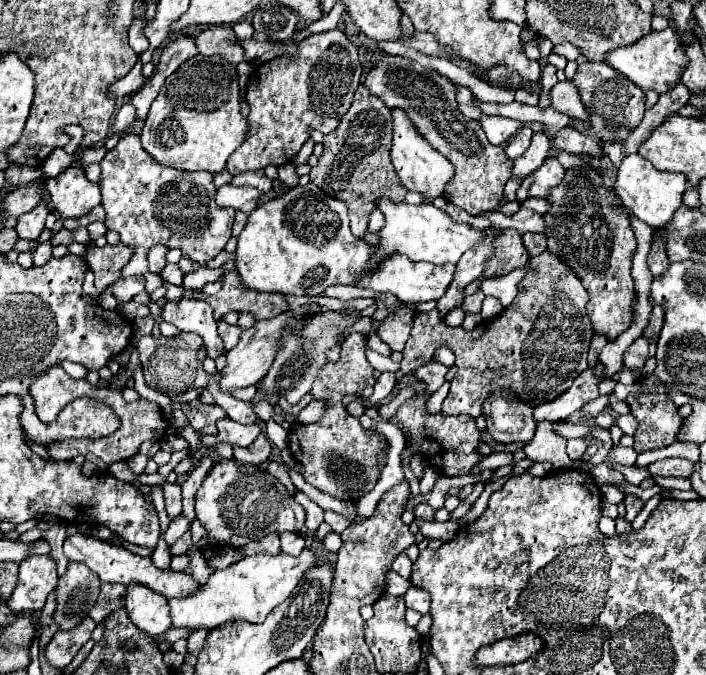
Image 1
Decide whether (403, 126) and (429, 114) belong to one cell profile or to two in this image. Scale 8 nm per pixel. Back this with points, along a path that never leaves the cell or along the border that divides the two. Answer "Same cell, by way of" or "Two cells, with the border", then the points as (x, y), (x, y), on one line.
Two cells, with the border (391, 109), (402, 108), (402, 110), (409, 113), (410, 120), (414, 121), (422, 136), (426, 137), (427, 143), (437, 148), (438, 152), (441, 153)

